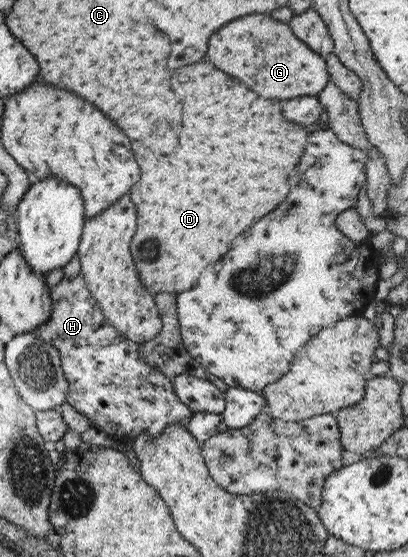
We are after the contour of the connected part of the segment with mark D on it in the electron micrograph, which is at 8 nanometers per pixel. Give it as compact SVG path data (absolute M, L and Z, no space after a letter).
M209 62L177 68L169 86L181 100L179 146L169 156L157 156L131 144L141 176L129 192L137 220L129 252L139 282L153 296L191 288L243 230L285 198L287 174L307 140L301 126L281 116L283 102L257 98Z

